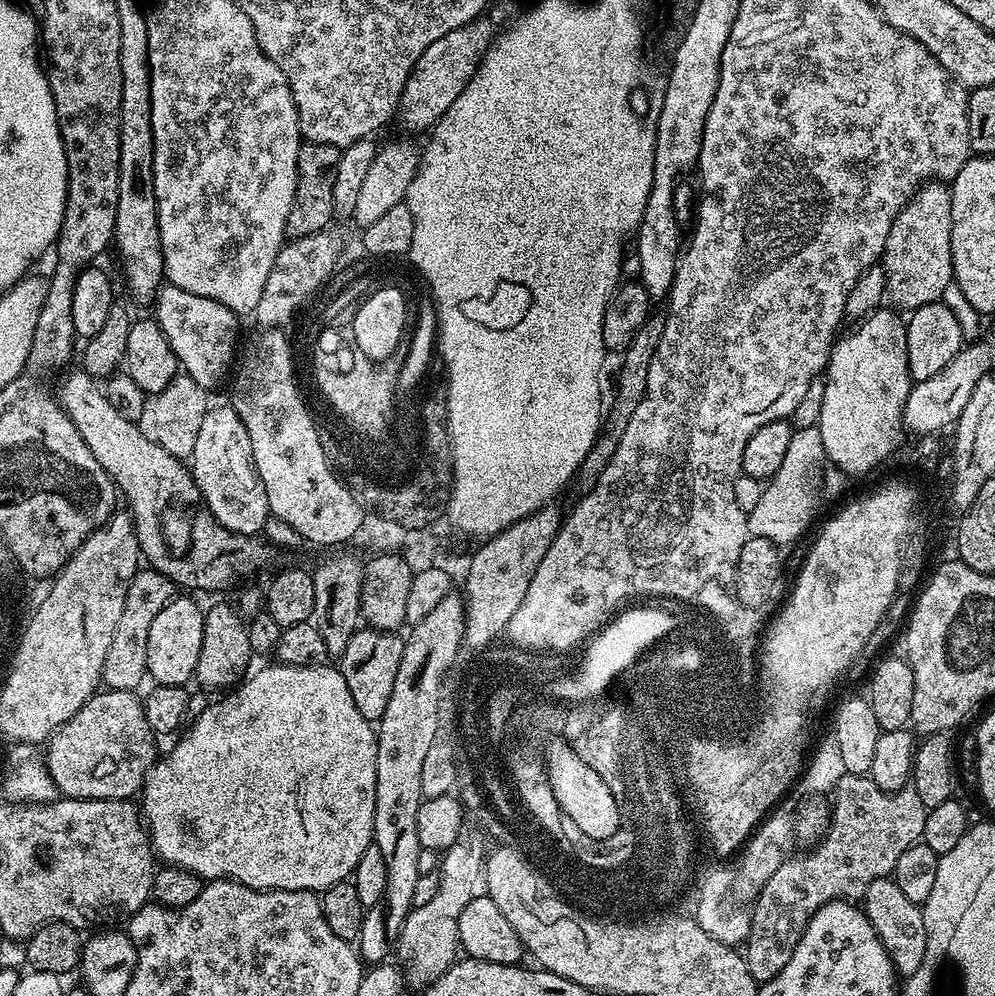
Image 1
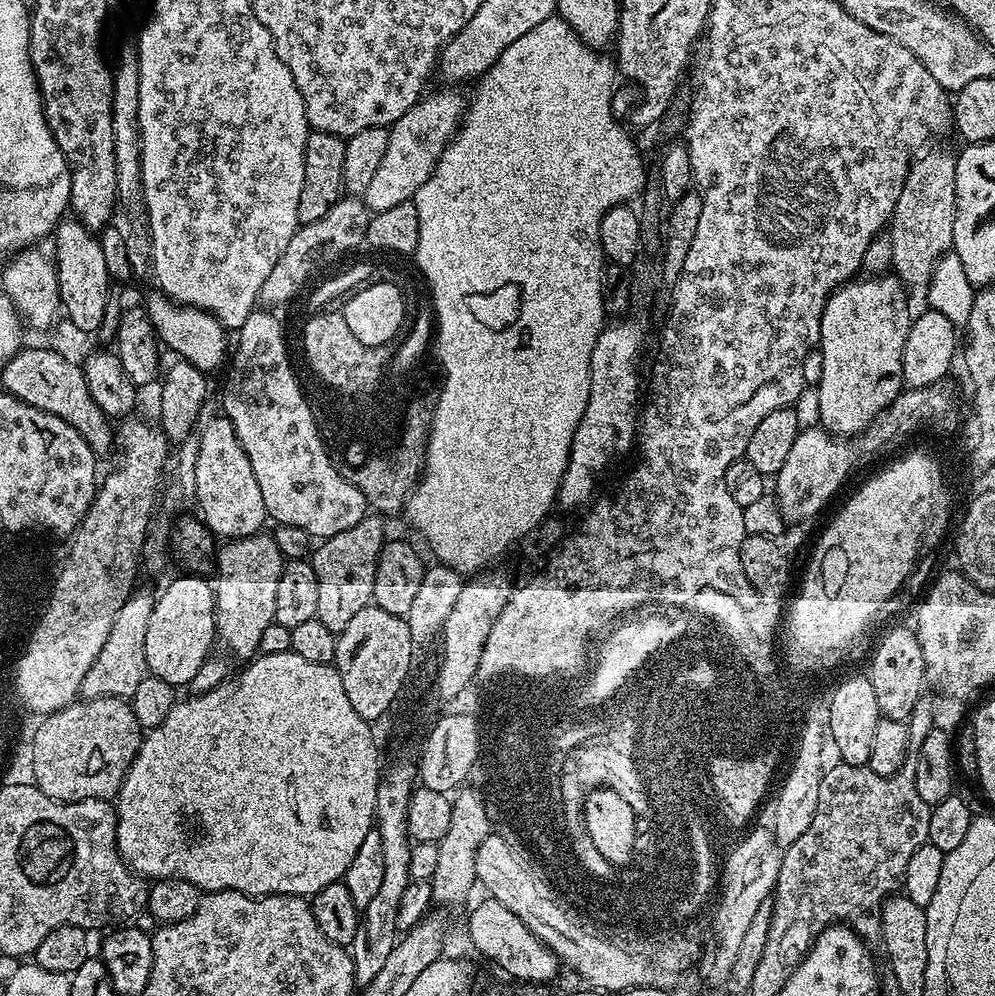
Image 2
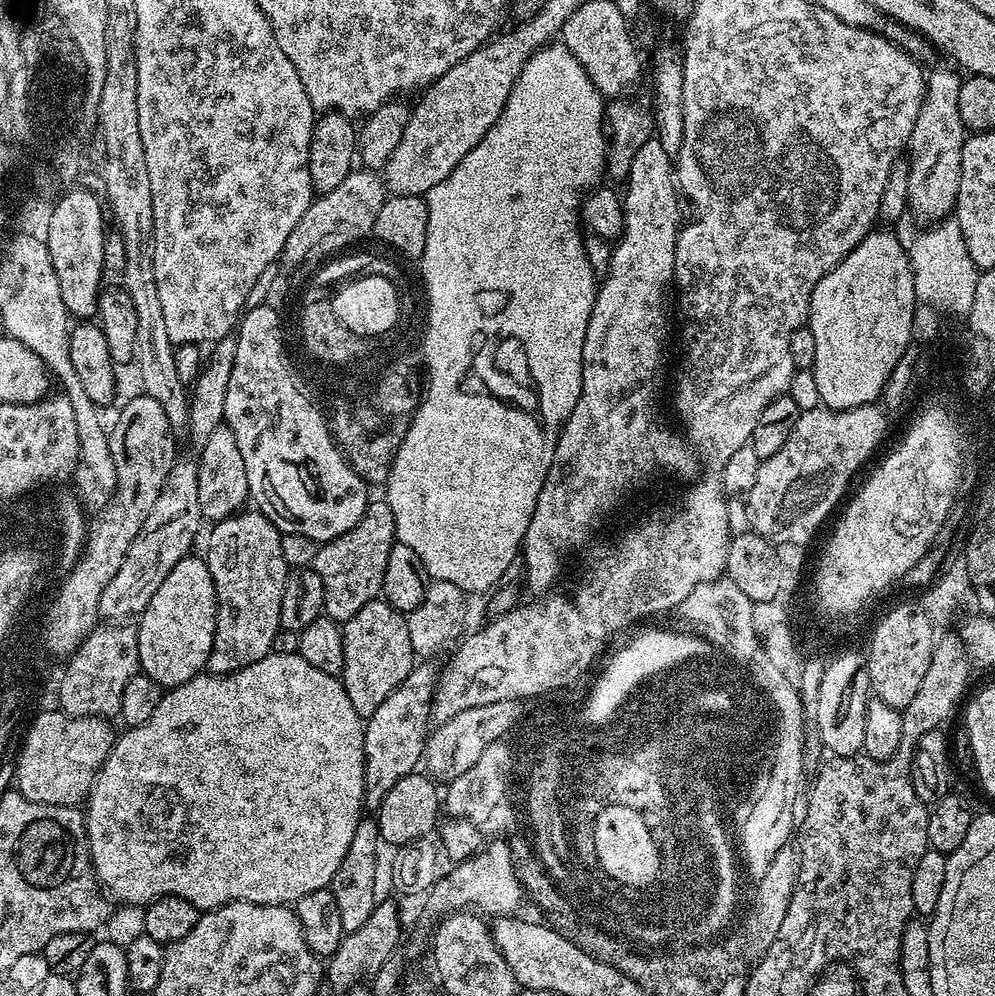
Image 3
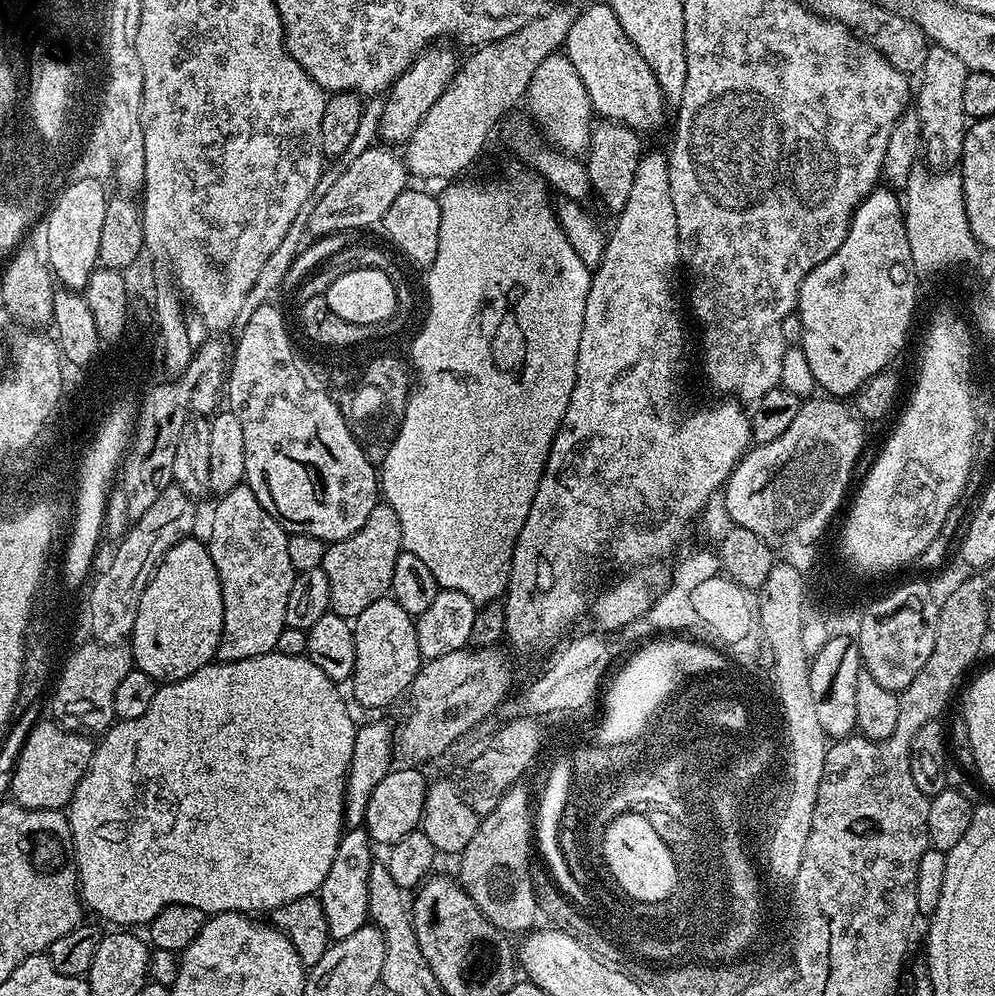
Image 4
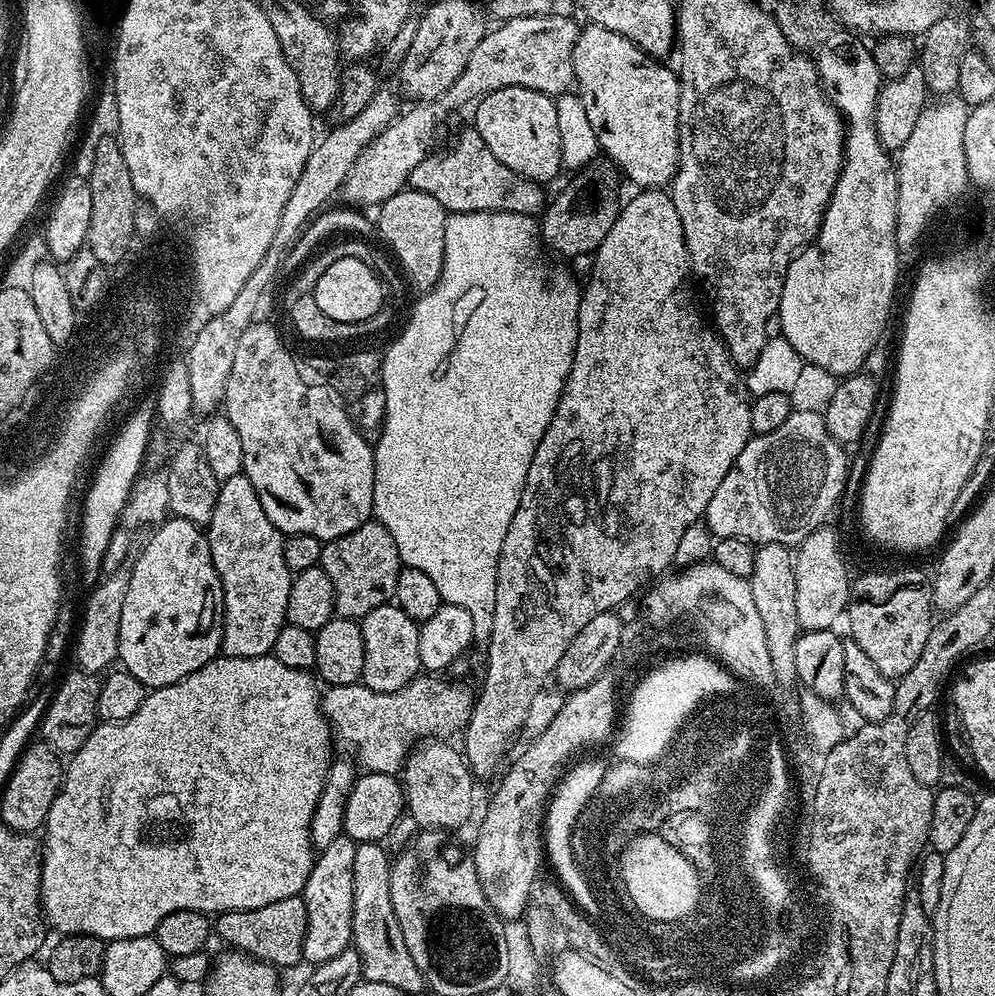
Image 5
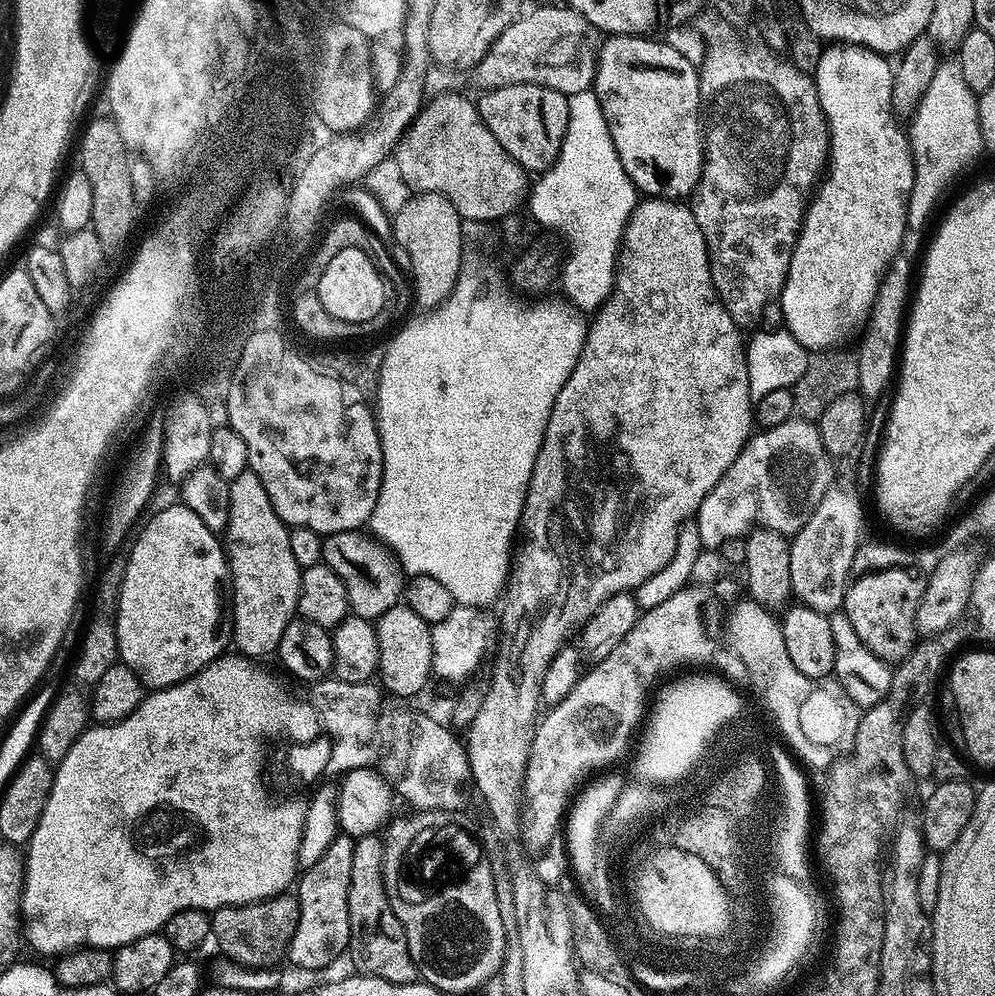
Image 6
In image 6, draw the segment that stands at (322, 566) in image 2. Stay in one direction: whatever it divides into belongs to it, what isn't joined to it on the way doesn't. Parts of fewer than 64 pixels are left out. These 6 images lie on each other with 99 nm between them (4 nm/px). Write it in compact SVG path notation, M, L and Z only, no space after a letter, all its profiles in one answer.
M367 531L335 532L325 536L322 554L322 563L330 570L334 570L342 586L346 586L346 598L351 615L375 622L382 614L386 614L386 610L401 603L401 571L392 553L383 545L377 544Z

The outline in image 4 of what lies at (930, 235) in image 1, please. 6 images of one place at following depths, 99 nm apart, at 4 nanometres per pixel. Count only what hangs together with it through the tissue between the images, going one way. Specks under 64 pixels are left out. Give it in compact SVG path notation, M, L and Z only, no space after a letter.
M929 47L922 75L919 77L921 78L920 97L917 100L915 97L914 104L920 113L921 137L926 138L922 148L926 153L926 160L928 156L927 163L933 169L951 169L959 165L960 157L964 155L964 133L970 118L965 114L962 106L962 93L969 71L962 58L950 54L950 50Z

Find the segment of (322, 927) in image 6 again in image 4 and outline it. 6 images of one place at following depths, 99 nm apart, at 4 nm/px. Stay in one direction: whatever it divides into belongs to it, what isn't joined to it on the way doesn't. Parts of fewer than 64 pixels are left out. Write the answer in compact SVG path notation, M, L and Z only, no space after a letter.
M361 826L348 828L340 833L338 850L334 854L334 862L330 862L330 872L322 882L319 890L319 898L322 902L322 910L326 912L326 926L328 935L333 941L341 940L354 934L368 919L368 882L370 870L374 863L372 857L374 845L368 837L368 829Z

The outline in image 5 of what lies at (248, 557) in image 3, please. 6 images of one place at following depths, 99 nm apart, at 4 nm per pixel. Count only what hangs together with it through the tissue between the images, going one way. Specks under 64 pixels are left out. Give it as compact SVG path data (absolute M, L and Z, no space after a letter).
M241 474L221 483L218 502L214 502L214 514L206 526L206 535L210 558L214 562L214 570L218 570L224 595L224 637L220 643L223 655L234 658L269 655L279 631L286 625L286 602L290 598L294 574L286 566L285 533L279 532L274 522L266 518L266 510L262 510L262 502L258 502L258 494L254 494L250 478Z

